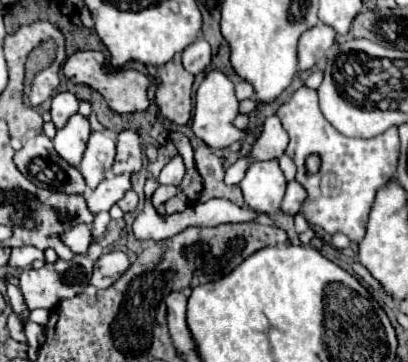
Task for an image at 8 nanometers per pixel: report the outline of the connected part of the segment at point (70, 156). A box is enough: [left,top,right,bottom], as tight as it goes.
[54,113,90,167]

